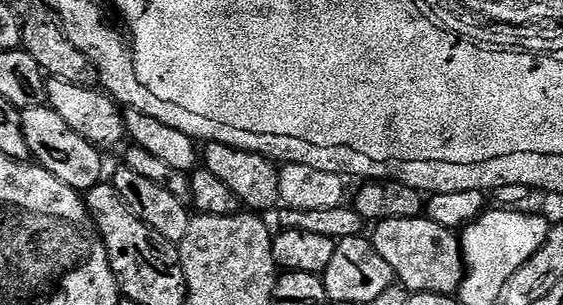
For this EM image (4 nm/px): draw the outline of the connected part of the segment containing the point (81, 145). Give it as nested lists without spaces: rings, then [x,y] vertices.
[[[44,105],[22,111],[22,127],[24,128],[24,140],[28,140],[31,159],[48,172],[52,172],[56,180],[68,184],[73,190],[79,192],[88,191],[97,182],[103,181],[103,151],[93,146],[88,140],[84,140],[84,136],[72,132],[67,122],[62,117],[56,116],[53,108]]]

